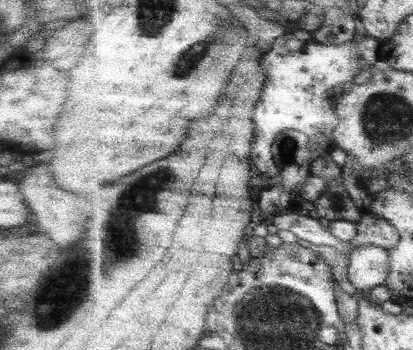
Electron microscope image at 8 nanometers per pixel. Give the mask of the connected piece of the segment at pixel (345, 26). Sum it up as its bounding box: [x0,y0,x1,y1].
[311,9,355,43]

